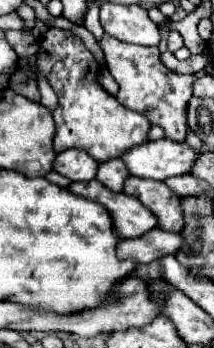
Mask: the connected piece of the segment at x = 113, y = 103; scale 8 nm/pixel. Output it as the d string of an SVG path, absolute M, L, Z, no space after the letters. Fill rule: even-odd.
M56 27L48 29L46 37L40 41L36 65L40 73L48 77L60 101L60 105L52 113L56 121L56 153L62 153L66 149L84 149L96 161L104 163L122 157L122 153L136 145L148 143L150 121L142 113L120 105L116 97L112 97L98 85L98 61L78 35Z

